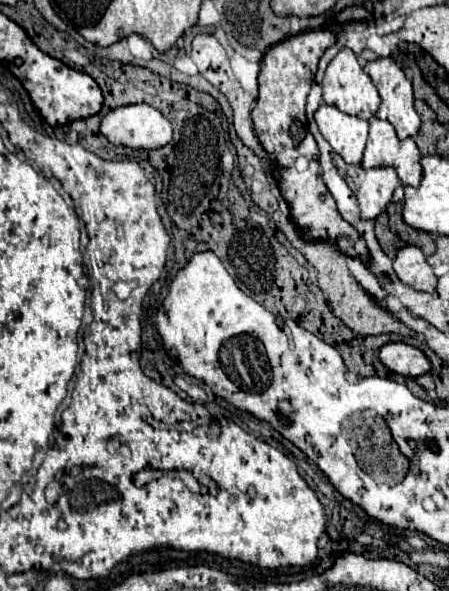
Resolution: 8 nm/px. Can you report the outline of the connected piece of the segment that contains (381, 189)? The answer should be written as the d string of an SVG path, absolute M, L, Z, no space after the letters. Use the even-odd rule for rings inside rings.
M340 154L334 156L334 164L340 176L356 194L364 220L374 220L380 212L386 210L396 186L400 184L400 178L394 168L366 170L362 166L346 164Z

